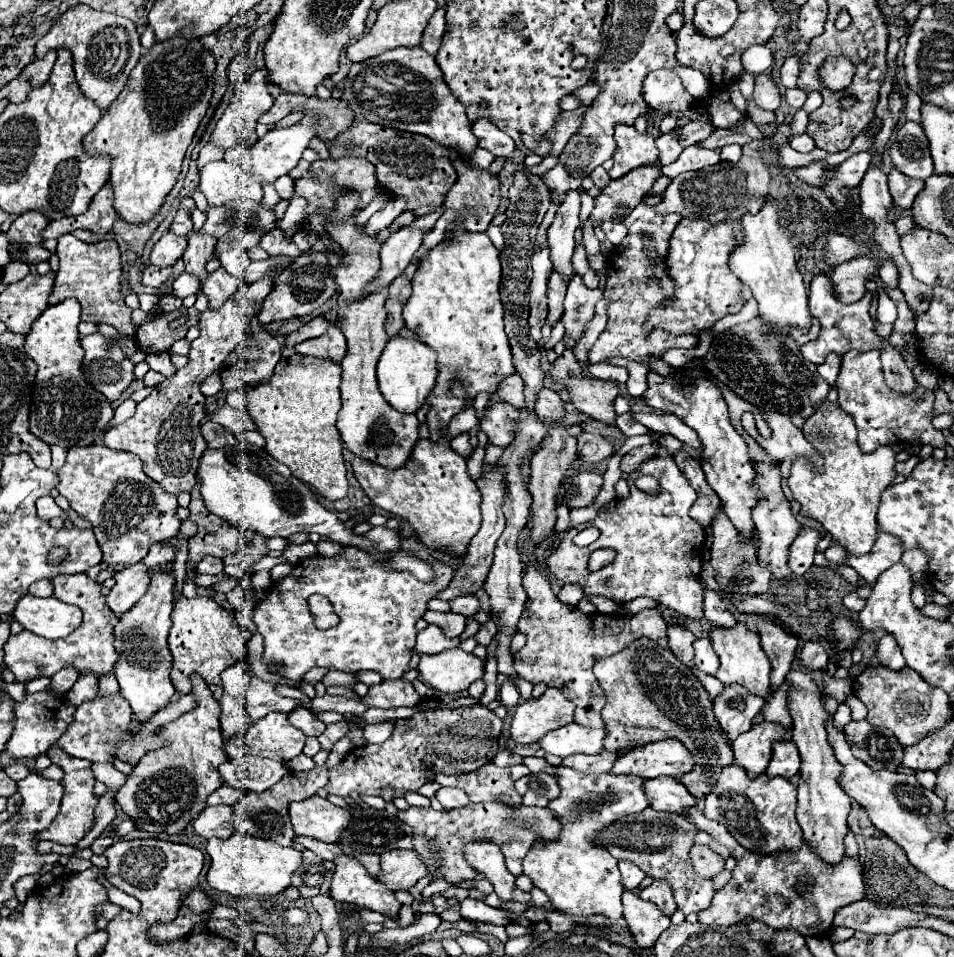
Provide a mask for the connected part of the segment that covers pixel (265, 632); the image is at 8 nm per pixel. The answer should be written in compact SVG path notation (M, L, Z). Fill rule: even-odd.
M403 540L401 550L431 560L435 572L439 572L439 580L435 580L435 584L423 584L405 572L387 572L385 568L379 568L371 556L357 548L343 548L343 552L335 556L317 554L305 558L291 574L275 582L267 598L261 600L253 612L255 626L265 638L265 666L289 682L301 682L315 666L345 672L375 670L383 678L401 678L409 670L417 618L427 610L427 602L453 578L453 570L433 560L427 548L419 546L415 540ZM311 594L329 598L339 616L337 626L329 630L319 630L315 626L307 604Z

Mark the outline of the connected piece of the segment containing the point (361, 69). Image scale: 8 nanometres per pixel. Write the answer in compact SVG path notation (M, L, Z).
M421 46L395 48L371 60L355 62L343 84L343 98L351 104L355 116L373 124L431 136L443 146L459 146L463 156L469 156L477 148L465 106L455 100L435 58Z

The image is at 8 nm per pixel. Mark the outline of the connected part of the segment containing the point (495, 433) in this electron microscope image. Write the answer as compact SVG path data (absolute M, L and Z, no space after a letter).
M495 402L487 406L483 418L479 418L479 426L489 436L489 442L495 446L509 446L513 442L515 424L509 418L505 402Z

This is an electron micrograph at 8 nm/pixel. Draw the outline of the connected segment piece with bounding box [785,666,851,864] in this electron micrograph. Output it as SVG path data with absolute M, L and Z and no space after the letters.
M791 668L785 684L789 684L787 706L793 718L793 742L801 754L801 778L797 784L797 818L803 830L803 840L823 856L823 860L837 864L845 856L843 838L847 834L847 814L851 812L851 798L841 788L839 776L843 766L827 740L829 712L823 708L823 692L803 668Z

